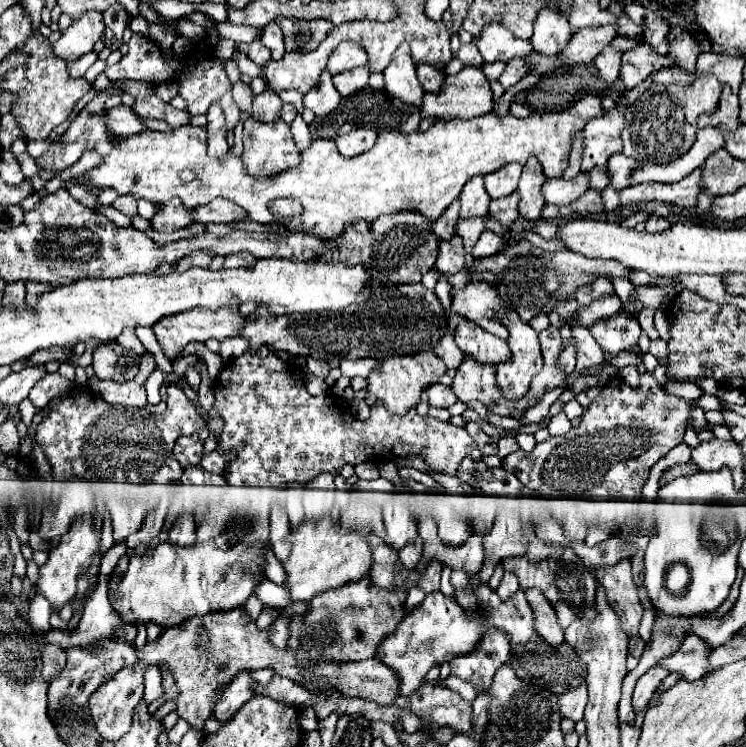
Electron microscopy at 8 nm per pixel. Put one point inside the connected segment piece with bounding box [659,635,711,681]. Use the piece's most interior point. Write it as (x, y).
(692, 660)

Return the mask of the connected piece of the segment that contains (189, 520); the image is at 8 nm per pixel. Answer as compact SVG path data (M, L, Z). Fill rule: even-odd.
M183 515L175 521L175 525L169 531L169 541L173 545L181 545L181 547L189 547L195 543L195 519L191 515Z

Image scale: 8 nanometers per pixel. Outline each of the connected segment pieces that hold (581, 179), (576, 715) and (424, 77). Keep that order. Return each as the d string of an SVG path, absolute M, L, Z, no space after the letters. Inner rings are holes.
M579 173L575 179L565 181L565 179L549 179L543 185L543 195L545 201L551 205L567 205L579 199L589 189L589 175Z
M581 681L581 685L577 689L571 689L567 693L563 693L559 697L559 715L561 719L571 719L571 721L581 721L583 719L583 711L587 705L587 685L585 681Z
M423 65L423 67L417 67L417 75L419 75L419 81L423 83L427 93L435 93L435 95L441 93L443 81L445 81L445 73L443 71Z

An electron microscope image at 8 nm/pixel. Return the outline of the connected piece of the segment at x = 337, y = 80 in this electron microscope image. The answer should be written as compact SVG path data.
M355 67L355 71L345 71L343 75L333 77L333 83L343 97L349 97L357 91L363 91L367 87L367 81L369 81L367 67Z

